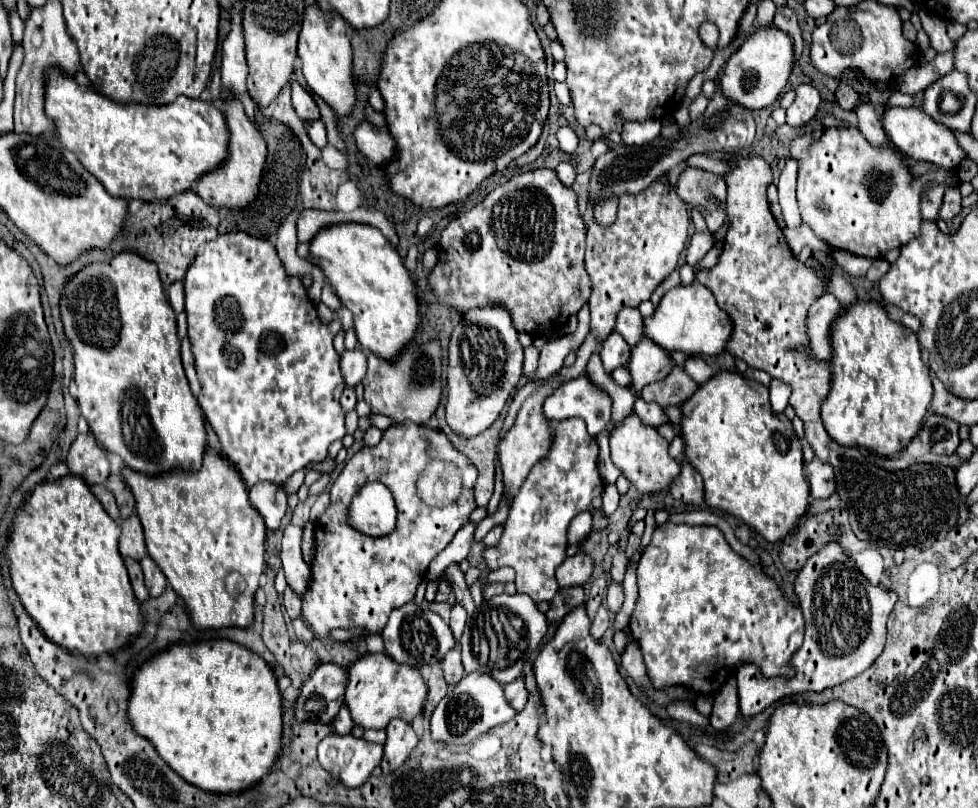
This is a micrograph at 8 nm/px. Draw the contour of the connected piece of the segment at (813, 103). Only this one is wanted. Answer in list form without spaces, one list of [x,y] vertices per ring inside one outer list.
[[[800,84],[796,88],[796,98],[792,106],[786,110],[786,124],[792,128],[800,128],[808,124],[820,106],[820,94],[810,84]]]

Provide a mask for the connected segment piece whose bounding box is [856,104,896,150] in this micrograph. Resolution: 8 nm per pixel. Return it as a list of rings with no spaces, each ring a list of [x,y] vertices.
[[[872,104],[858,106],[856,116],[858,116],[858,130],[862,132],[862,136],[868,142],[872,142],[872,146],[892,146],[892,150],[896,150],[894,144],[890,142],[890,138],[884,132],[880,114],[876,112],[876,108]]]

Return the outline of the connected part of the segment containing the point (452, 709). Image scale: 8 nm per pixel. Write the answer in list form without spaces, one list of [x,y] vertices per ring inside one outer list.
[[[466,674],[436,706],[430,720],[430,730],[434,740],[458,746],[472,742],[496,724],[508,722],[514,714],[516,712],[512,712],[512,706],[508,706],[508,700],[504,698],[504,686],[500,686],[500,682],[496,682],[490,674]]]

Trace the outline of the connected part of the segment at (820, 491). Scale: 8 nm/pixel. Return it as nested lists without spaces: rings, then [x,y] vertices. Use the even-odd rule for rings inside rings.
[[[814,456],[806,464],[806,474],[808,474],[808,482],[810,482],[810,492],[814,498],[832,496],[832,492],[836,490],[832,466],[828,466],[826,462],[818,462],[818,458]]]

